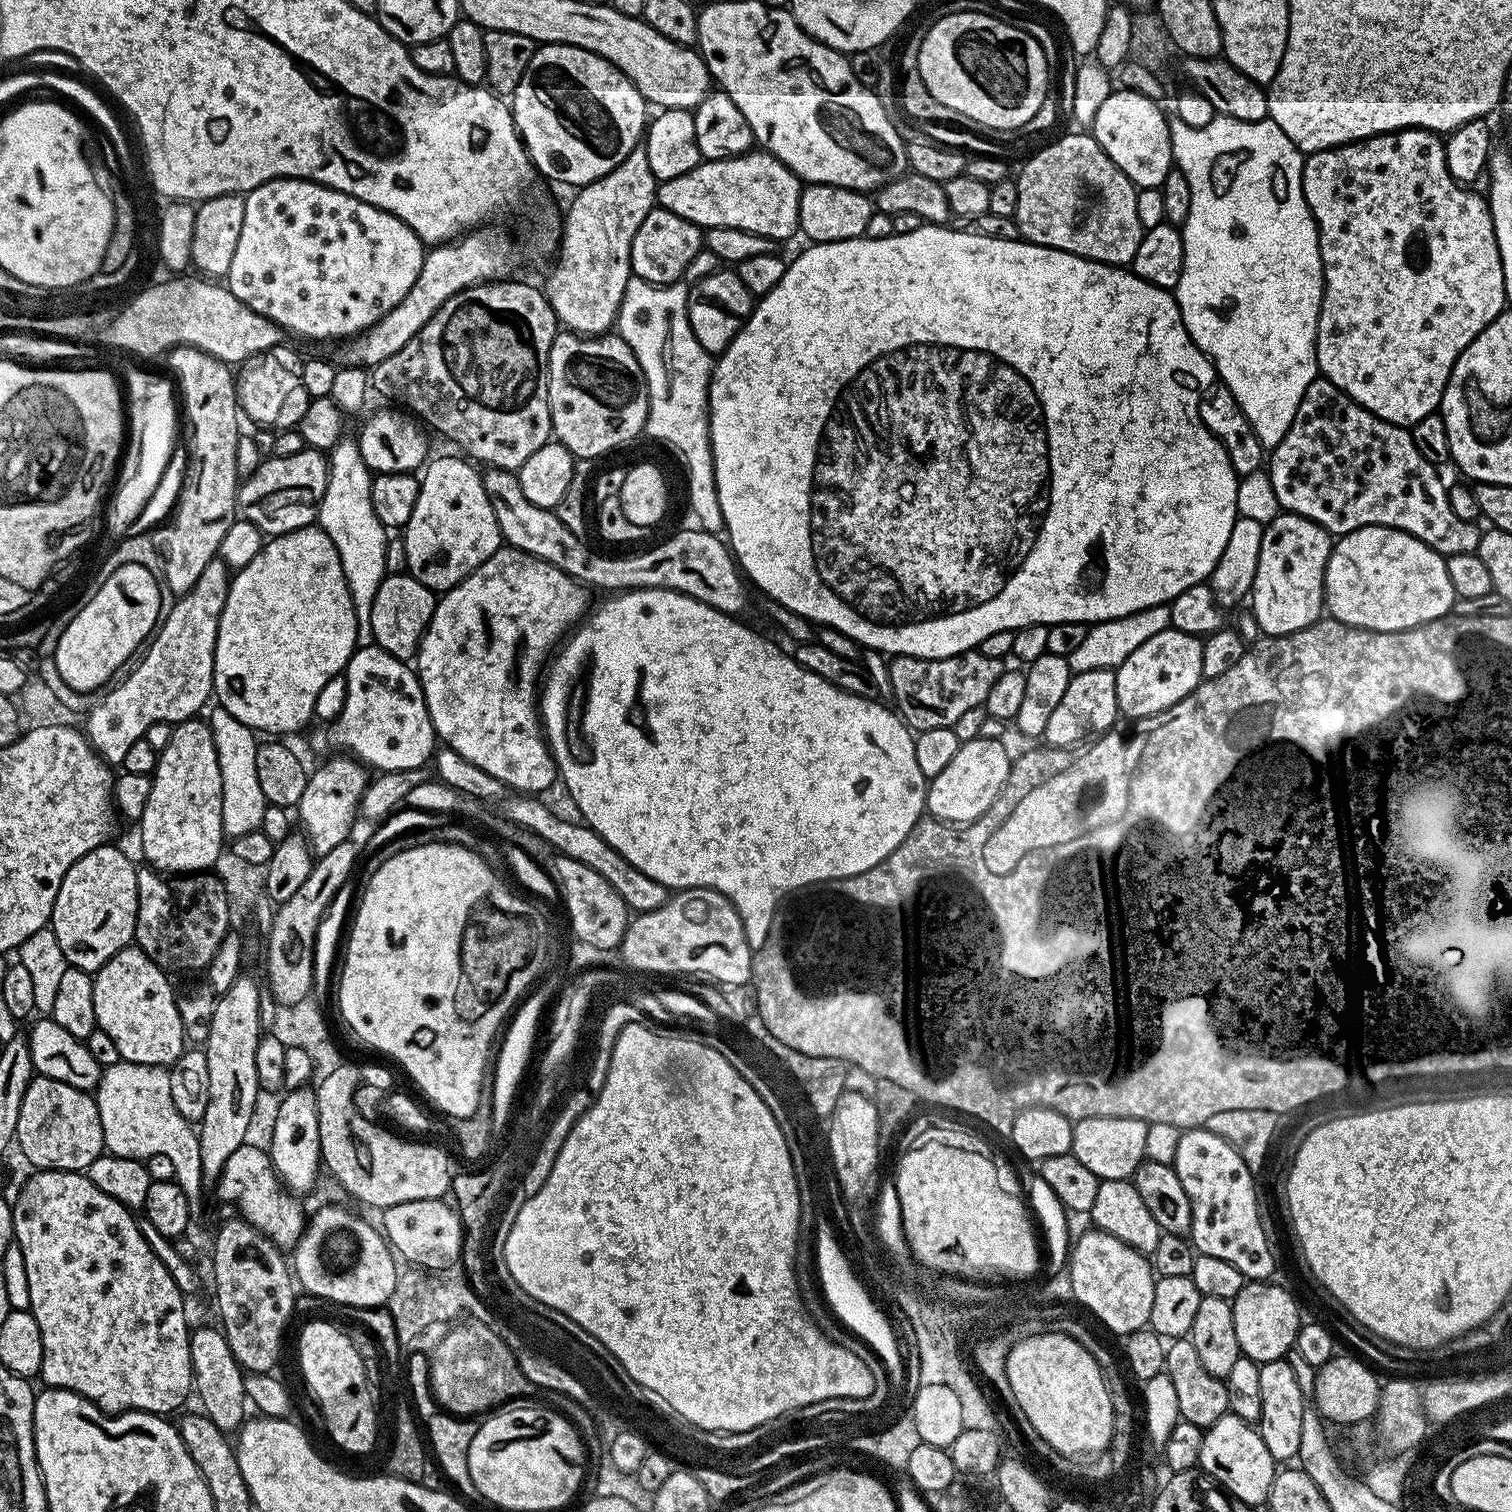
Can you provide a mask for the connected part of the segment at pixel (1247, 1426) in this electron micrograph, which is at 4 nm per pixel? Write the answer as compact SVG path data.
M1231 1414L1218 1418L1218 1422L1214 1422L1214 1426L1210 1426L1205 1431L1202 1438L1202 1454L1200 1455L1199 1467L1211 1476L1229 1496L1236 1496L1242 1502L1253 1506L1263 1505L1267 1501L1270 1486L1274 1482L1278 1471L1277 1461L1272 1459L1259 1431L1249 1421Z

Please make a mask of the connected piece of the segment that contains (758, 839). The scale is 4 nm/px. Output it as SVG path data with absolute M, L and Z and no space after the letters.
M633 588L608 598L601 608L593 607L587 613L586 619L563 641L562 647L551 657L546 668L546 675L542 680L542 691L538 696L538 711L544 729L544 735L548 741L548 750L556 759L559 779L564 780L576 808L581 812L583 823L594 829L597 834L608 843L626 862L638 866L642 874L654 878L654 882L662 882L669 890L683 890L685 888L712 888L715 892L722 893L733 906L736 913L742 918L746 930L746 942L754 950L762 946L762 942L770 939L772 928L772 916L777 915L778 905L785 896L796 891L797 888L807 888L809 884L820 884L823 880L845 880L848 876L857 876L866 870L882 863L897 846L902 843L914 830L914 826L925 815L928 802L929 781L922 774L922 769L914 759L914 736L907 724L891 707L883 708L881 701L876 698L859 696L858 694L846 694L846 690L838 690L826 678L818 678L810 670L806 670L796 661L795 655L783 652L772 640L759 636L752 628L747 628L735 616L728 616L725 612L714 610L694 598L690 598L681 592L666 590L665 588Z

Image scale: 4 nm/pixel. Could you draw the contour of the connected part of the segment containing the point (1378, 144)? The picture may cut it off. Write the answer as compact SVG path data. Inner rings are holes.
M1404 128L1400 132L1384 132L1380 136L1371 136L1365 140L1356 140L1352 144L1343 144L1341 148L1327 148L1321 152L1313 152L1304 161L1304 169L1302 170L1302 190L1306 202L1312 211L1312 217L1316 219L1316 228L1320 231L1320 257L1322 258L1322 270L1324 271L1324 293L1322 294L1322 302L1320 303L1320 317L1318 318L1318 330L1316 331L1316 366L1322 373L1323 379L1328 380L1334 386L1338 386L1344 390L1344 393L1355 402L1360 404L1366 410L1370 410L1378 418L1382 418L1391 424L1401 426L1411 426L1417 424L1422 418L1433 415L1440 407L1440 399L1444 396L1446 390L1446 382L1452 373L1454 362L1458 362L1458 358L1462 354L1462 350L1466 350L1466 346L1470 346L1470 342L1474 342L1474 338L1482 329L1490 322L1494 322L1494 318L1498 318L1500 312L1505 311L1506 297L1504 294L1504 271L1502 270L1502 258L1498 250L1498 242L1494 234L1494 226L1492 225L1492 215L1488 212L1488 202L1483 195L1480 196L1471 187L1463 184L1457 184L1456 179L1450 174L1450 170L1446 166L1446 154L1444 153L1444 140L1435 132L1428 132L1425 128Z

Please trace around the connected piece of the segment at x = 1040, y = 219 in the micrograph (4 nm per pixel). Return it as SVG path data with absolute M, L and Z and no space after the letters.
M1076 132L1046 145L1025 162L1015 182L1018 186L1018 210L1014 219L1020 227L1021 237L1028 243L1041 244L1103 264L1131 265L1134 253L1138 251L1138 242L1142 242L1146 231L1142 222L1138 222L1138 189L1126 174L1122 174L1122 170L1118 170L1118 166L1114 166L1092 135L1084 133L1083 136Z

